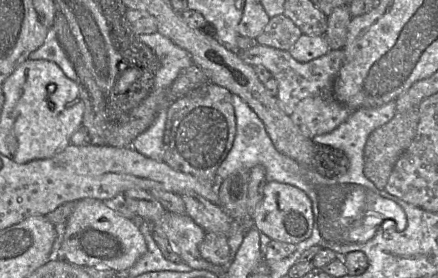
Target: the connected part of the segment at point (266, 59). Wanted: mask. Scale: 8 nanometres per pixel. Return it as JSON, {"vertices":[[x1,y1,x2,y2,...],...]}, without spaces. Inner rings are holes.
{"vertices":[[257,44,248,50,238,50,239,57,251,66,263,66,277,81,277,99,283,111,289,115,299,130,308,138,326,134,336,129,352,113,334,96,334,80,344,61,342,49,330,50,327,54,309,62,295,60,289,51]]}

